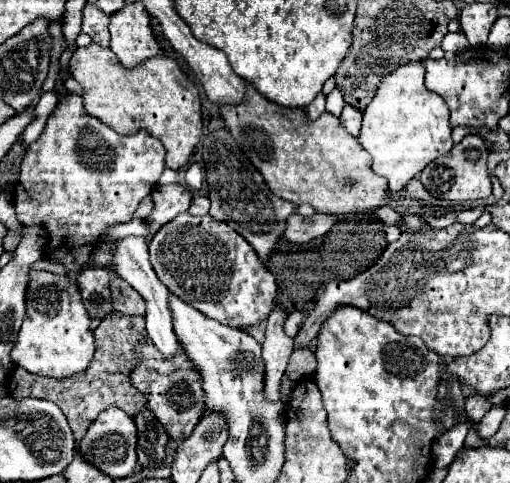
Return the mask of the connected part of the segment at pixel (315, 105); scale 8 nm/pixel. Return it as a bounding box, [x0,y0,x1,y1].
[305,94,325,120]

